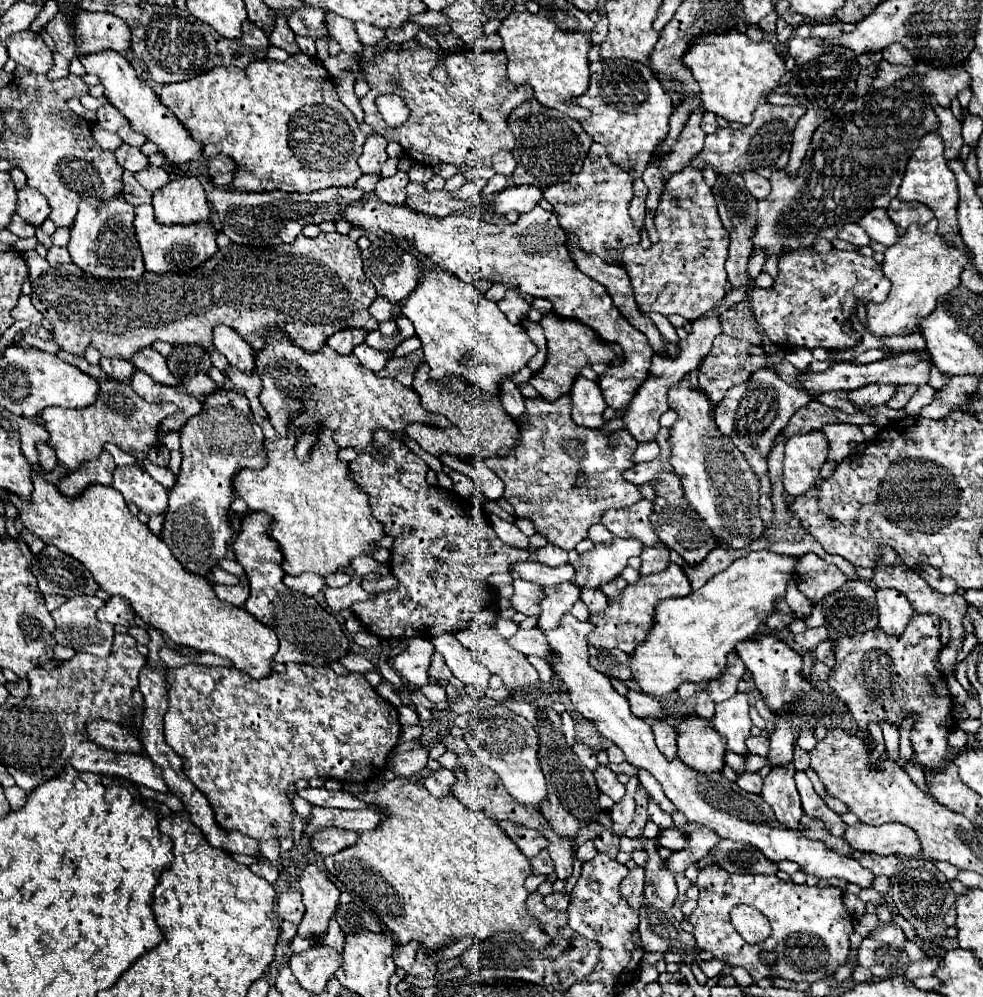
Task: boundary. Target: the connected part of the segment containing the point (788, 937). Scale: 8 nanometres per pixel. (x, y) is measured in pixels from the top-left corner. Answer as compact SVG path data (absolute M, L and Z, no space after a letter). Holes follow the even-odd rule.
M706 865L700 875L698 875L698 905L692 911L692 915L688 917L688 921L694 925L694 937L696 937L696 945L704 951L710 951L712 957L726 961L732 967L744 967L754 981L760 981L764 977L782 977L782 979L790 979L790 981L820 981L826 975L834 975L836 969L840 965L844 965L848 961L848 951L850 951L850 939L848 935L854 931L852 925L852 915L846 911L844 903L842 903L842 889L838 887L808 887L804 885L796 885L792 881L782 881L776 875L732 875L716 865ZM736 905L752 905L756 907L768 921L772 927L772 933L766 941L760 943L746 943L736 929L730 923L730 911ZM762 951L774 951L778 955L778 961L774 965L766 965L762 963L760 955Z

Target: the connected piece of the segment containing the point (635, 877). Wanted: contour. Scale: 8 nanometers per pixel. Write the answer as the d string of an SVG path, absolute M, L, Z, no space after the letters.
M636 867L620 883L620 893L622 895L642 895L642 887L644 887L644 869Z

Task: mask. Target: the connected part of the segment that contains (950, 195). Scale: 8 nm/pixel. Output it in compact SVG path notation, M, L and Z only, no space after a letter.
M926 133L924 139L920 141L918 149L912 153L912 157L906 165L906 173L904 173L900 191L898 191L898 199L900 201L920 201L920 203L928 205L934 211L934 217L938 219L938 229L948 229L946 241L952 247L966 249L966 245L962 243L962 239L958 235L958 221L956 221L956 207L958 207L956 177L948 169L942 151L944 151L944 145L942 145L940 135L938 133Z

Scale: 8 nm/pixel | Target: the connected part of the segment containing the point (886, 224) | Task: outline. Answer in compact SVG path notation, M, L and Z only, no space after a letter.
M870 209L860 221L858 225L870 235L870 239L890 247L898 241L898 233L896 233L896 225L892 225L890 217L886 215L886 209Z

